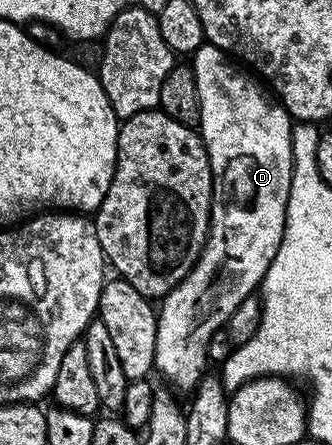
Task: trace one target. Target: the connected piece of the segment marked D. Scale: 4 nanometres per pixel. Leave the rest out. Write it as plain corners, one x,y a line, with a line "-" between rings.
206,44
199,47
191,55
191,65
199,84
199,133
205,142
213,173
213,203
209,217
209,239
205,242
199,260
174,290
160,299
157,310
153,365
156,373
161,373
170,382
166,383
177,392
192,392
199,380
205,377
211,336
215,336
215,332
228,322
231,312
235,312
235,308
239,308
239,304
243,304
243,300
250,298
260,287
267,268
271,268
271,260
275,260
275,252
279,252
279,244
283,240
293,175
295,122
276,97
271,96
270,91
256,77
246,73
230,55
217,46

